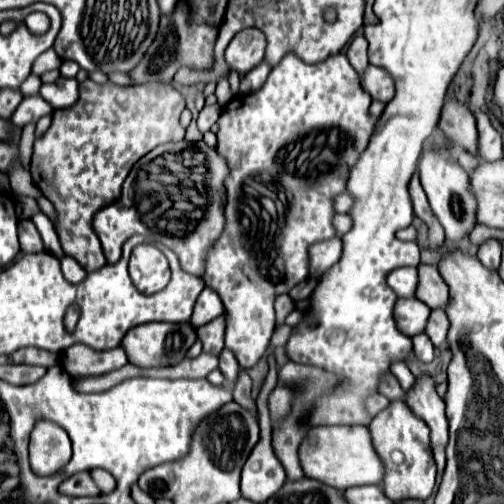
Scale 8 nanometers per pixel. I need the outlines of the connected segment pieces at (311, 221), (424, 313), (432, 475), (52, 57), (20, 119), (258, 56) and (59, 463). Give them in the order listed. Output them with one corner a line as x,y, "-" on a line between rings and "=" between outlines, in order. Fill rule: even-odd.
288,53
272,69
260,91
250,95
236,95
230,103
224,105
224,111
218,119
216,149
226,157
230,167
230,175
226,179
226,227
220,241
212,247
212,253
208,253
208,267
202,279
220,295
226,307
226,347
236,353
242,369
254,367
268,351
276,321
274,299
282,293
290,293
292,287
308,279
310,245
336,237
336,229
332,225
332,219
336,215
334,199
340,193
346,193
348,175
360,155
366,151
376,123
378,117
370,115
370,95
360,87
358,75
344,53
328,57
322,63
314,65
304,63
294,53
-
302,137
310,139
310,147
306,147
306,153
298,157
298,167
290,167
290,171
286,171
284,165
276,163
278,151
-
260,189
270,189
276,193
276,213
266,211
260,201
-
240,221
276,221
276,233
272,233
266,225
246,229
=
400,299
396,303
396,325
400,325
402,333
408,333
408,337
414,337
418,333
424,333
426,323
430,319
430,309
418,299
=
394,399
382,413
372,419
368,429
372,433
372,443
376,443
376,453
380,453
380,459
386,465
382,487
388,497
392,497
392,501
428,499
436,485
436,463
430,451
428,425
420,417
416,417
402,399
-
398,453
402,453
402,461
396,459
=
48,49
44,55
40,55
36,61
34,61
34,67
32,67
32,73
34,75
42,75
46,71
52,71
52,69
58,69
60,67
60,57
56,55
54,49
=
32,95
32,97
24,97
22,103
18,105
18,109
12,115
12,123
18,127
24,127
28,123
36,123
40,117
44,115
52,115
52,107
50,103
46,103
40,95
=
244,29
236,33
236,37
230,41
224,57
232,71
244,75
262,61
264,49
266,49
264,33
260,29
=
38,421
30,437
30,465
36,475
60,471
72,457
70,437
52,421

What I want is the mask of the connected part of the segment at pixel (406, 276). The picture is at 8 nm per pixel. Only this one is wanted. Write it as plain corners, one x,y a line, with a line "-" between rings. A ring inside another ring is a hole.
400,267
388,275
388,285
398,297
414,297
418,287
418,273
414,267

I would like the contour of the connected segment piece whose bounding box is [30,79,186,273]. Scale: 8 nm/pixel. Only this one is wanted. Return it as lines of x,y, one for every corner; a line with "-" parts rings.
88,79
80,83
80,97
76,105
68,109
56,109
48,131
34,141
32,169
30,169
32,179
36,187
44,193
44,197
48,197
58,211
56,231
60,235
64,253
80,261
80,265
84,265
88,273
92,269
100,269
106,265
102,245
92,229
92,217
96,215
96,211
104,209
106,205
110,205
120,197
122,183
130,173
132,165
140,157
144,157
146,153
150,153
154,147
162,143
184,139
186,129
180,125
182,111
184,111
184,97
168,83
144,83
144,85
122,87
116,83
98,85
92,79

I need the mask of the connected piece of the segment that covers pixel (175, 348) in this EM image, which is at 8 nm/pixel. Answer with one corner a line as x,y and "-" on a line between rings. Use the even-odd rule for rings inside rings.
154,321
154,323
142,323
140,327
132,327
122,339
122,347
130,363
140,365
140,367
160,367
160,365
180,363
196,339
198,339
196,329
192,327
190,321
184,321
184,323

